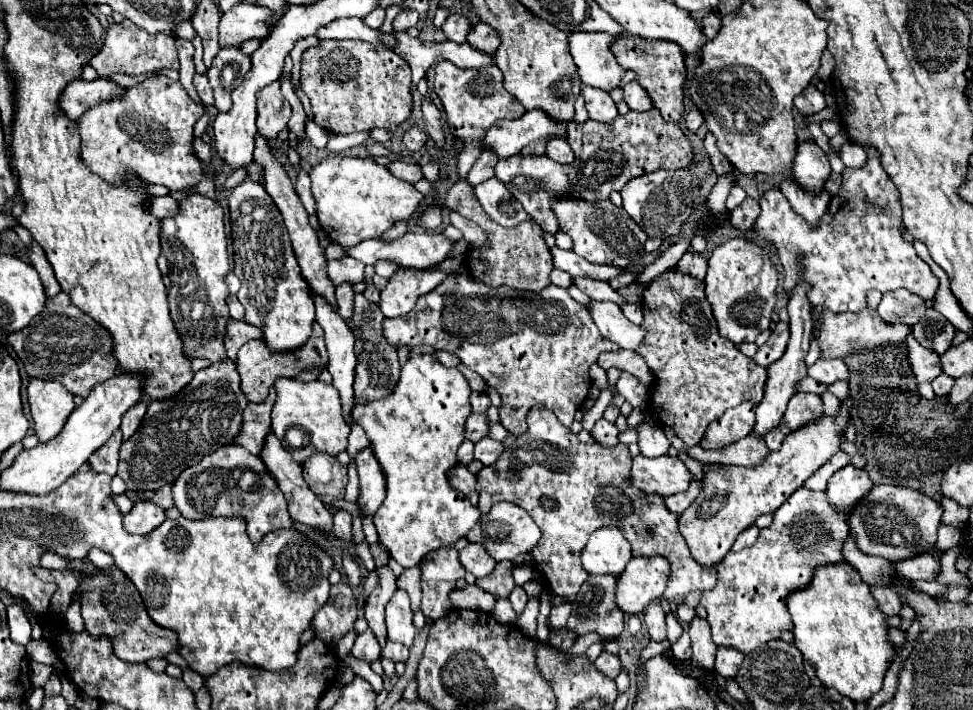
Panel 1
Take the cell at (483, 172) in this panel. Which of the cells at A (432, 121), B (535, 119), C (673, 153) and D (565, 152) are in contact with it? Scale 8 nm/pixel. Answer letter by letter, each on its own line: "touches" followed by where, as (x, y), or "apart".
A: apart
B: touches (492, 150)
C: touches (495, 166)
D: apart

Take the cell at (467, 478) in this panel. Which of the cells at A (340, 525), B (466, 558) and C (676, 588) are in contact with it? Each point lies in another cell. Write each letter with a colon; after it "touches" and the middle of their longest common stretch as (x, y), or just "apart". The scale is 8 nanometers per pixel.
A: apart
B: apart
C: touches (476, 489)

